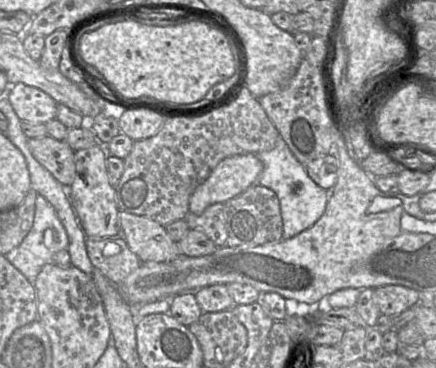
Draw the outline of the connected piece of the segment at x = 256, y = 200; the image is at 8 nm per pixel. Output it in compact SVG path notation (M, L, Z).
M253 184L224 203L228 247L255 247L282 240L283 222L276 193L260 184Z

